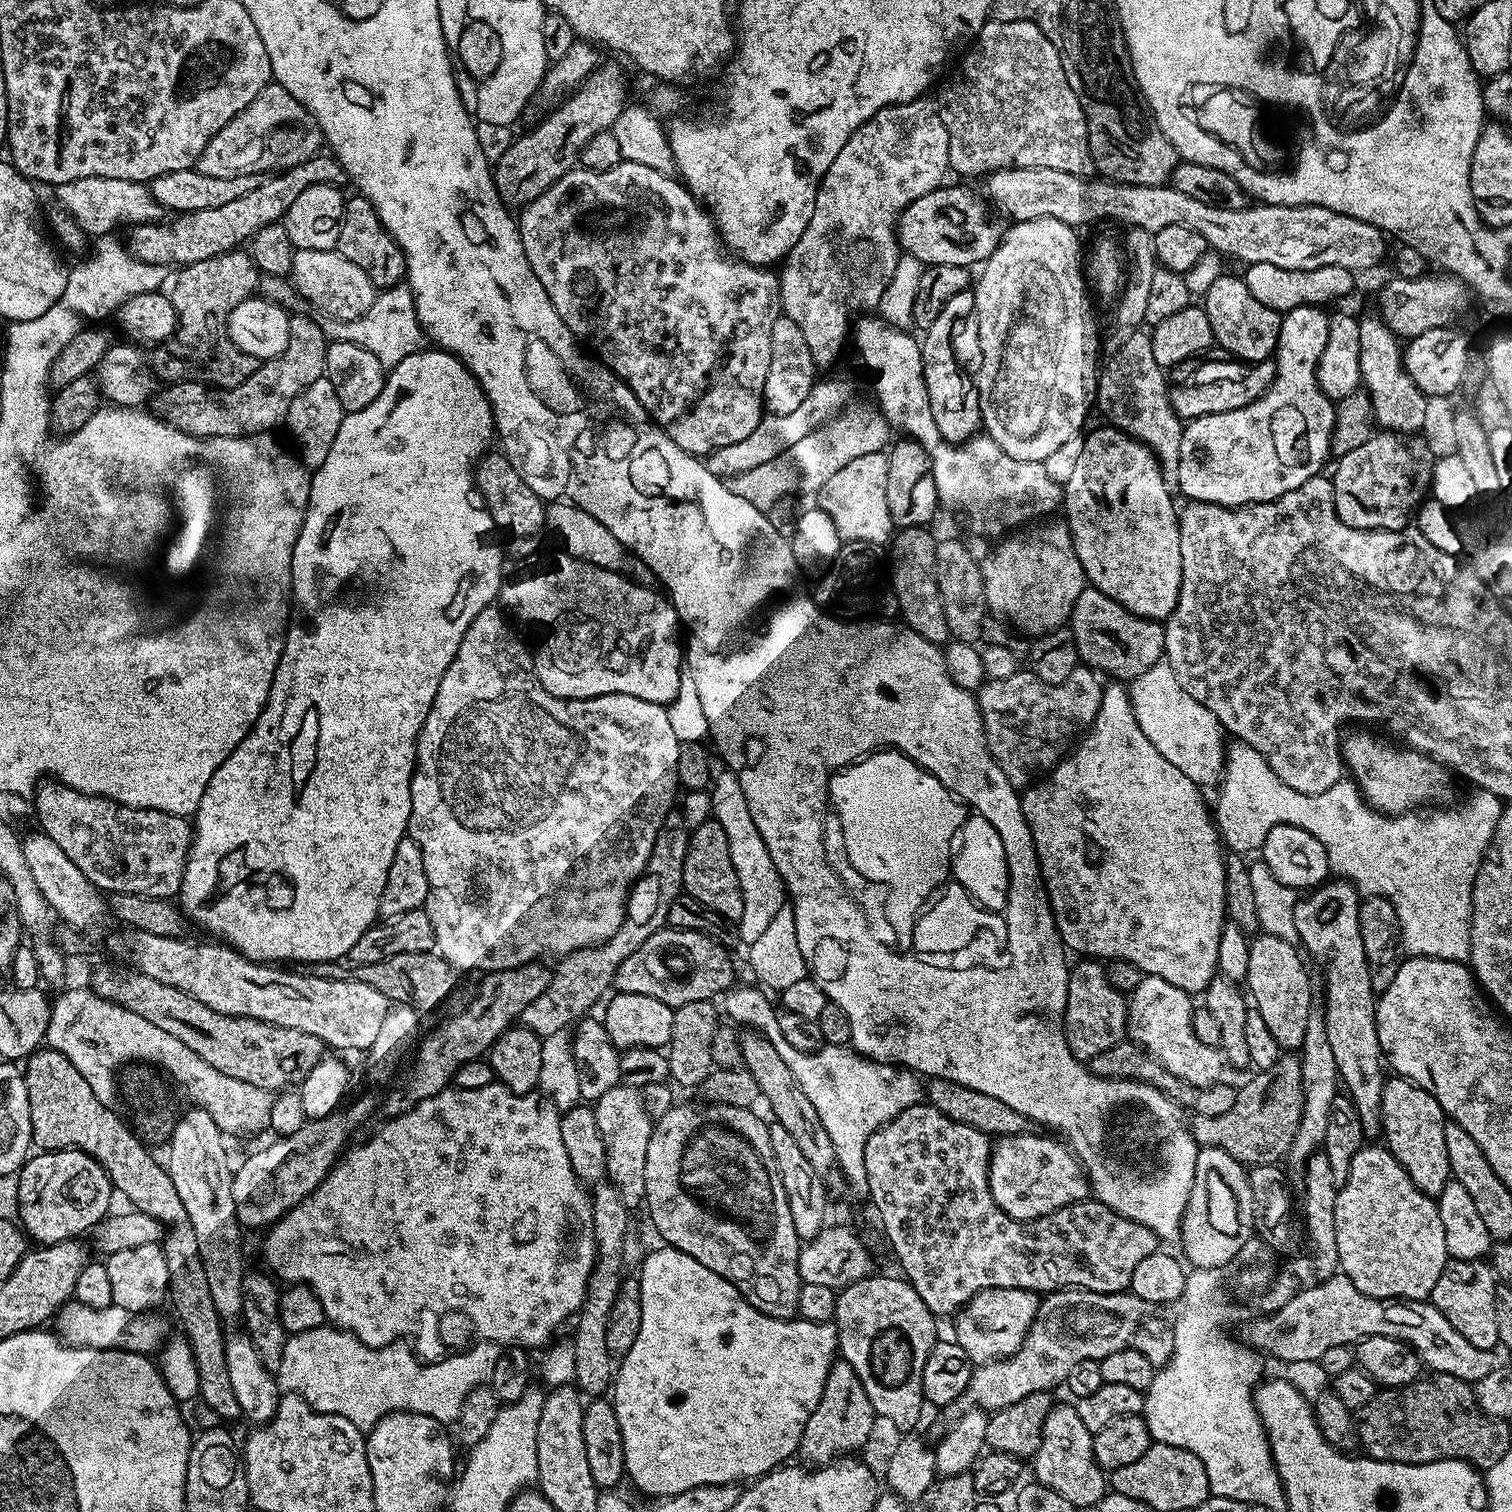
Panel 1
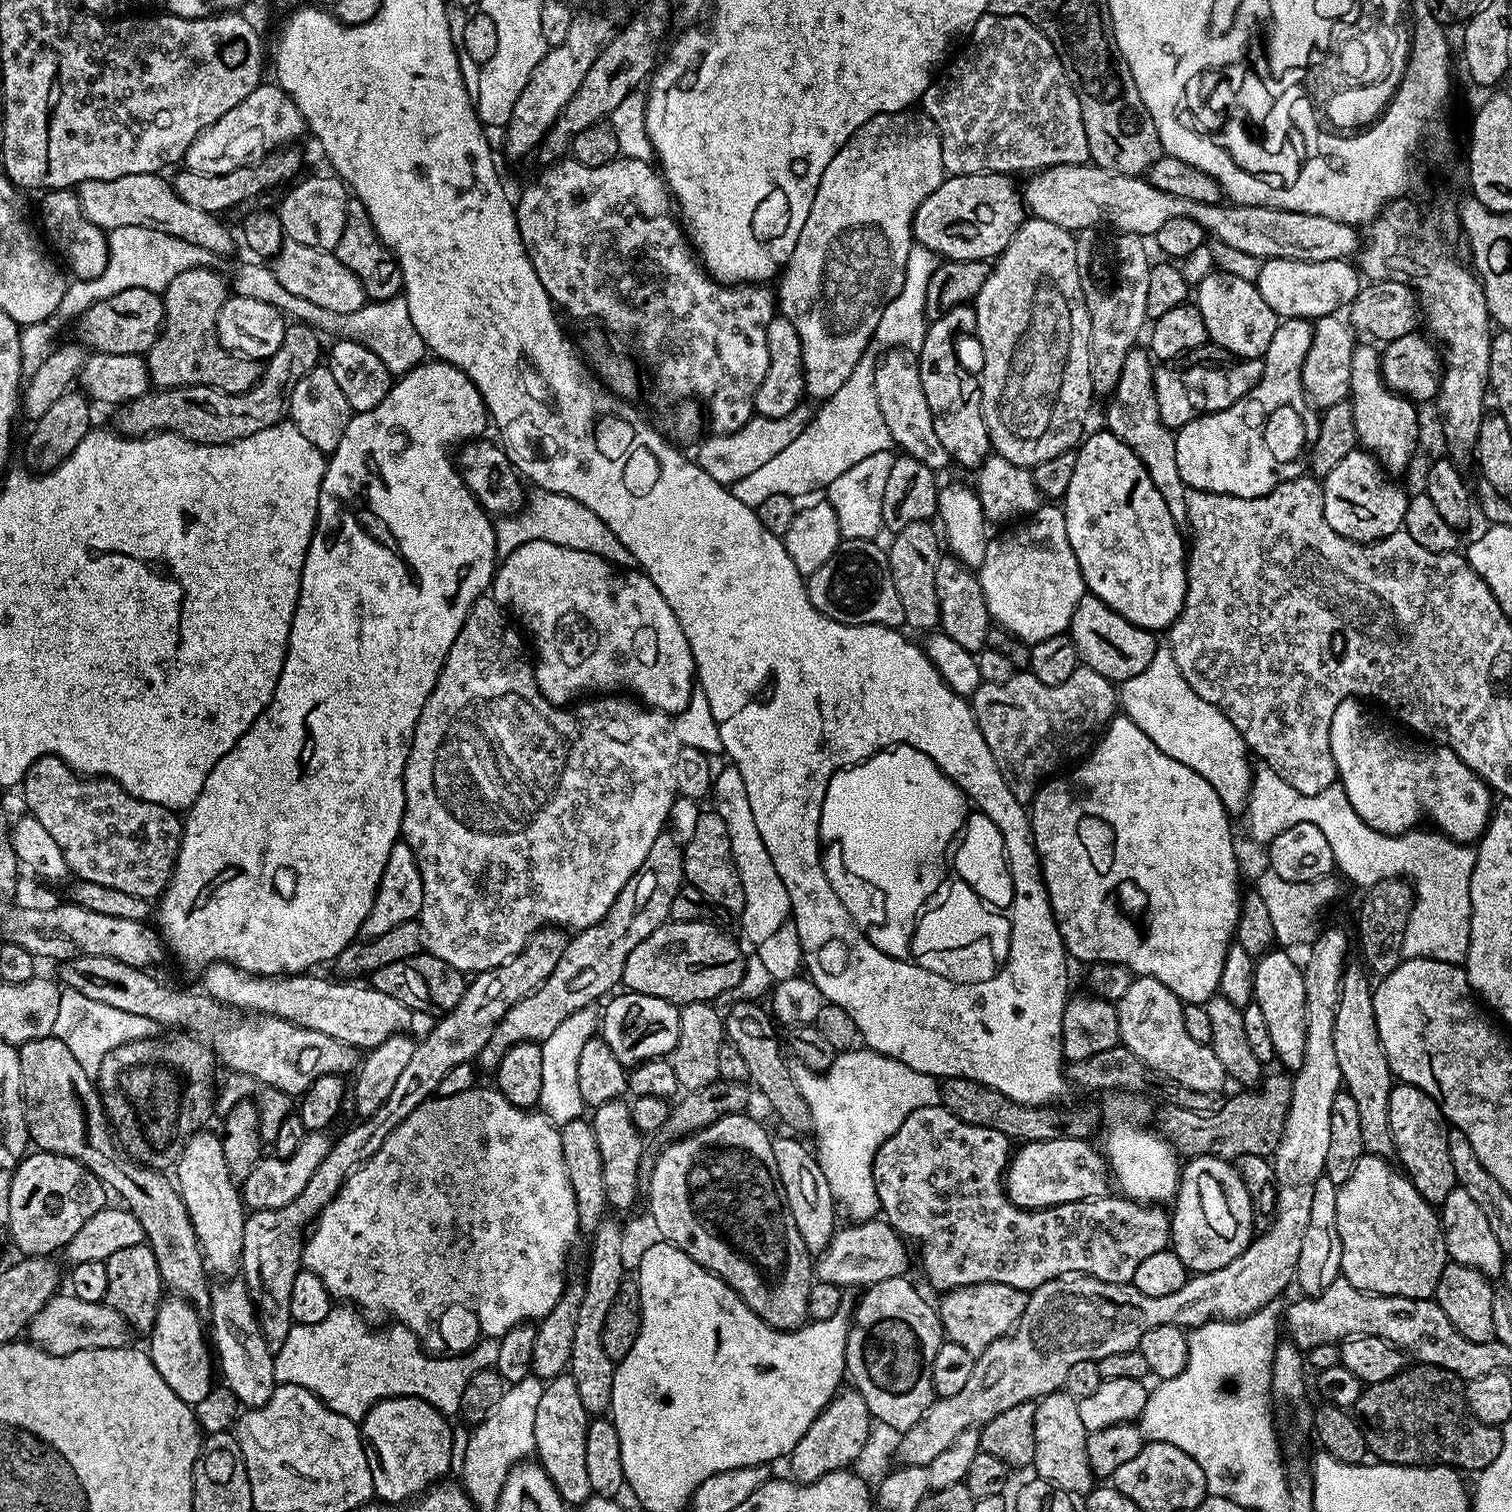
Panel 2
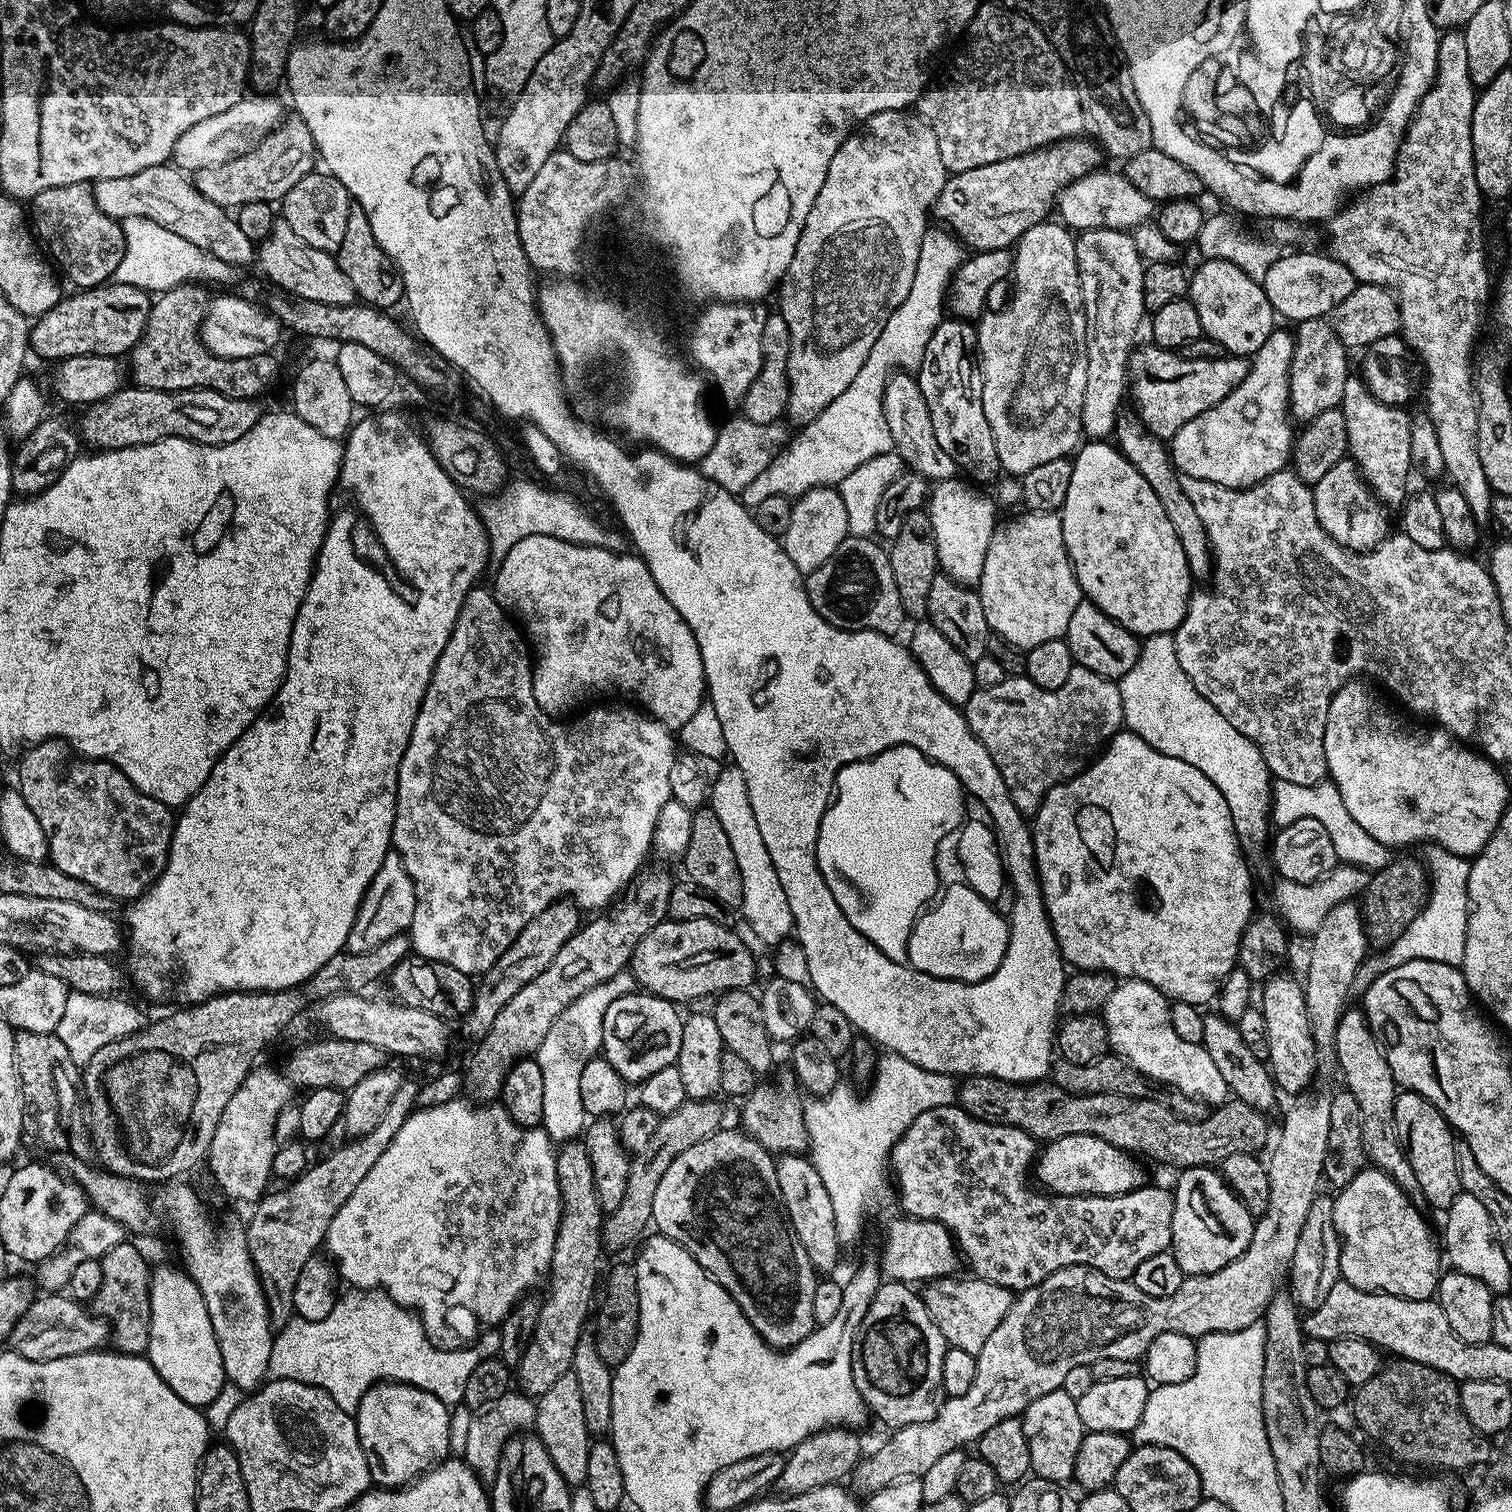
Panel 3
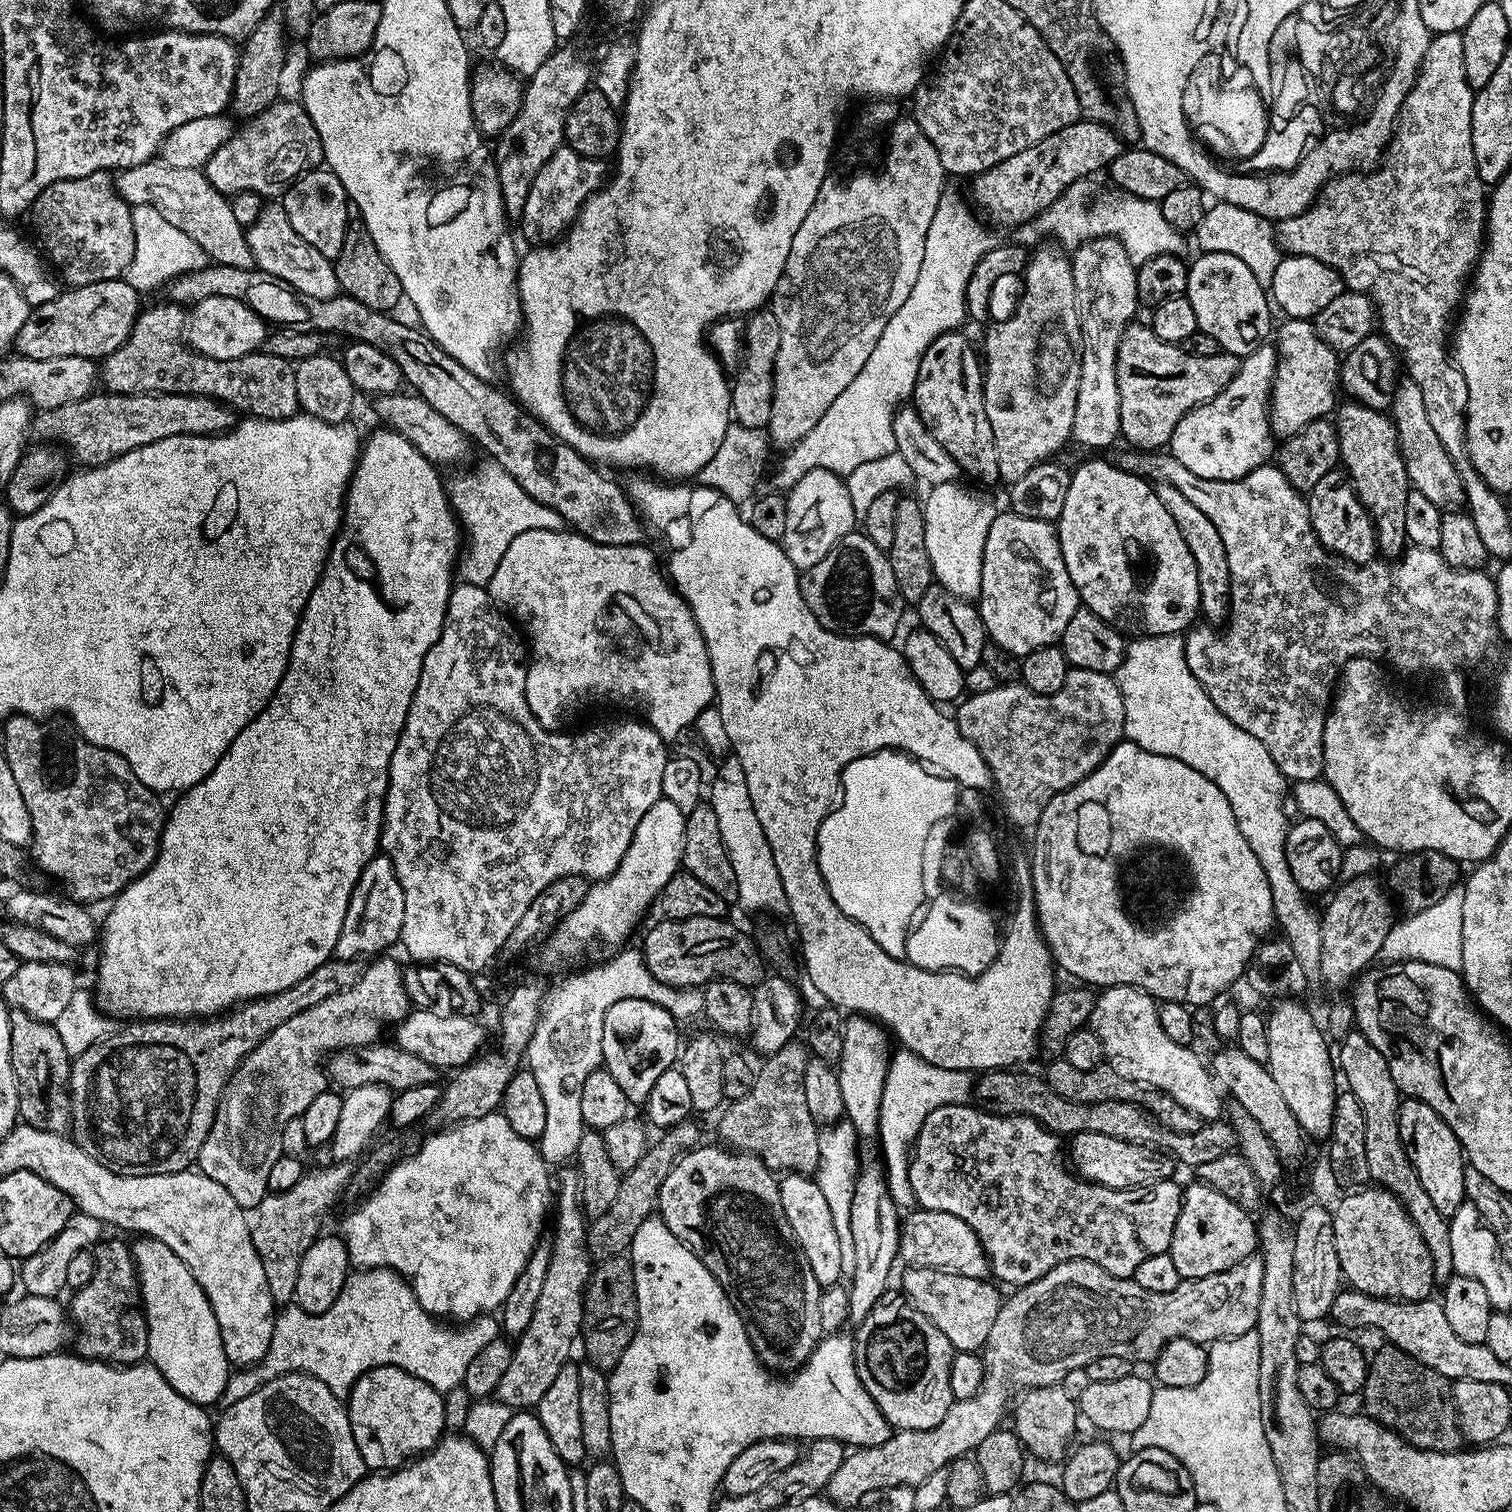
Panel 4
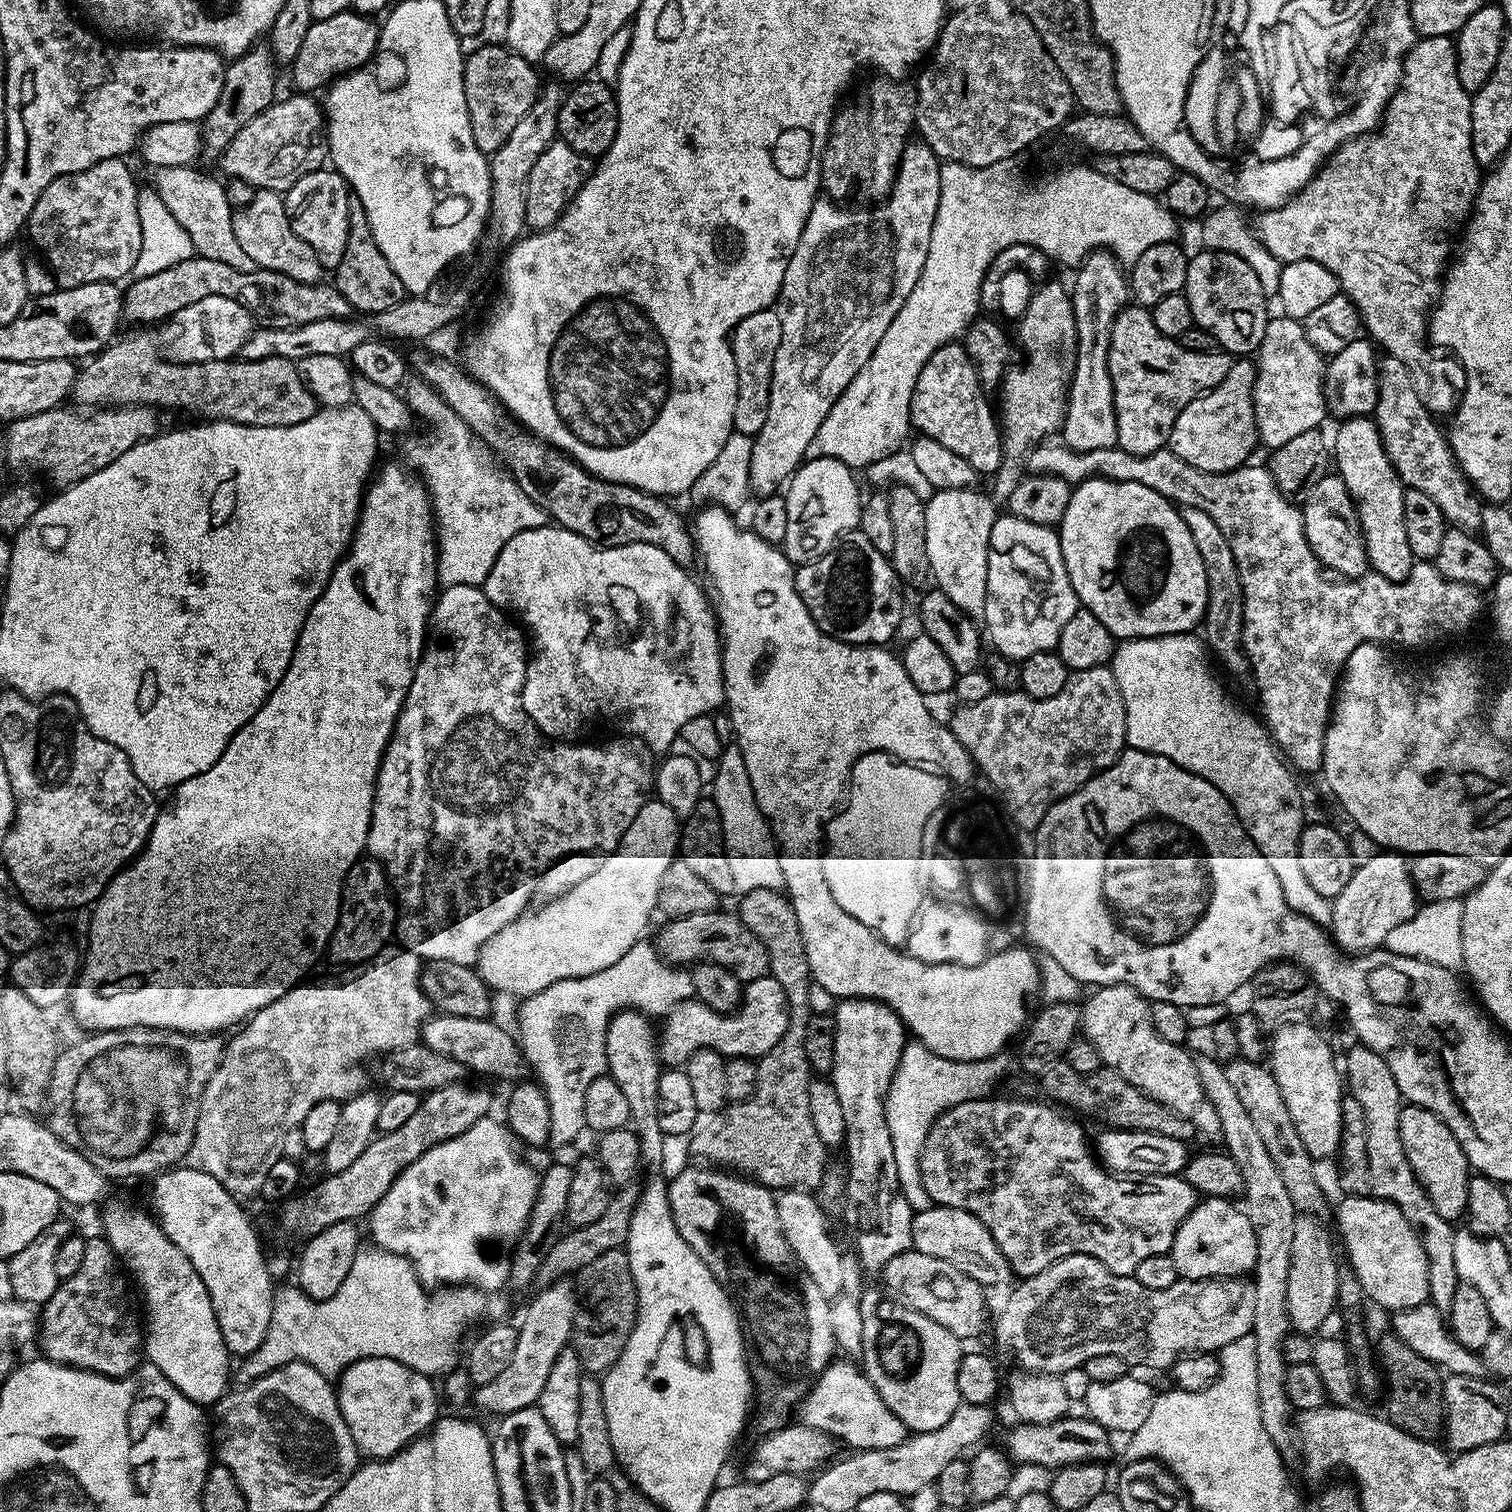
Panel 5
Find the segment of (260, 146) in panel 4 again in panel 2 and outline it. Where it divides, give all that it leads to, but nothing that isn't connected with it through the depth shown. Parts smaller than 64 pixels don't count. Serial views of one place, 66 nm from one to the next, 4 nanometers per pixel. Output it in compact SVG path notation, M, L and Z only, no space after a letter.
M296 146L278 148L258 163L248 164L238 170L230 170L230 174L215 176L180 170L176 180L171 181L172 189L178 194L178 198L182 198L182 202L187 202L189 206L198 206L198 210L206 210L213 214L224 214L227 208L232 208L235 204L244 204L247 200L262 195L267 188L272 188L275 184L287 185L297 175L295 172L300 168L298 149L299 147Z

